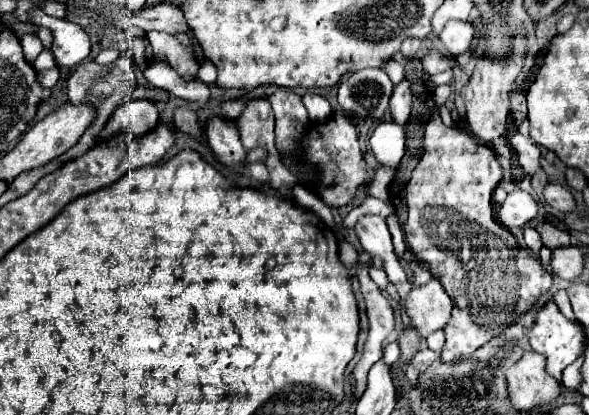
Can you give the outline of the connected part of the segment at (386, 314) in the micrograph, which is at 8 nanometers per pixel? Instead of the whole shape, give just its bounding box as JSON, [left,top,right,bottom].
[354,267,394,399]

